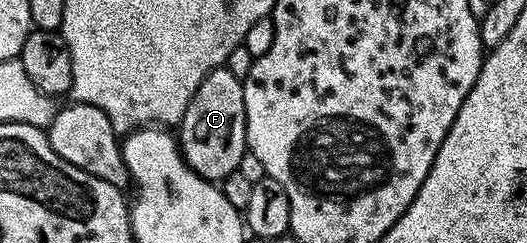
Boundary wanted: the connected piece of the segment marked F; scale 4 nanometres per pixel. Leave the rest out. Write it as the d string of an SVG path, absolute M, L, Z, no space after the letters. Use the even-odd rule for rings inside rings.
M224 65L208 73L208 77L204 77L204 81L196 89L192 101L188 101L188 109L176 135L180 140L183 159L200 177L221 181L238 170L241 158L248 150L242 80L232 77L232 73Z

